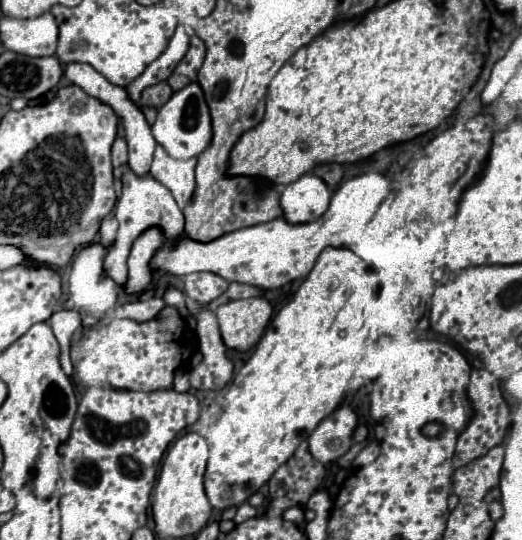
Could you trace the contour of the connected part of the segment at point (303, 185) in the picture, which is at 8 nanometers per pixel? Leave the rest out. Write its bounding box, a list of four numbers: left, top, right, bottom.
[281,174,331,224]

